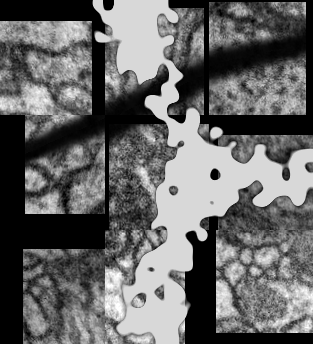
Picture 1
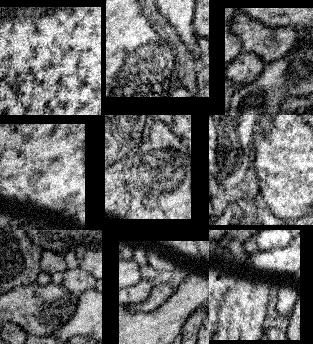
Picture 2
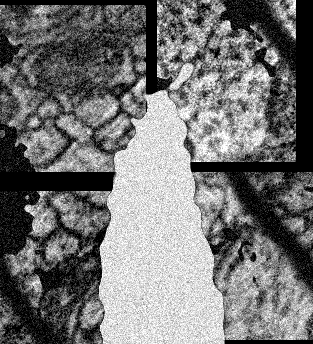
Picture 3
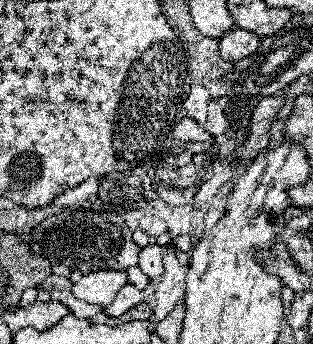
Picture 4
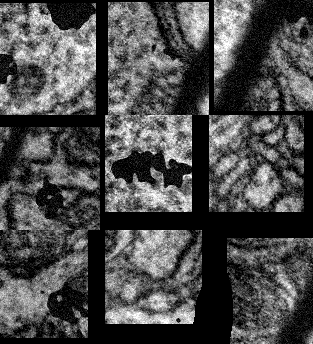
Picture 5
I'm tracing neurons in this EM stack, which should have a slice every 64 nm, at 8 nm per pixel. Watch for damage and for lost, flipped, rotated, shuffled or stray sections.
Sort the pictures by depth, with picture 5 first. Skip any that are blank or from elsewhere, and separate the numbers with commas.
5, 1, 2, 3, 4

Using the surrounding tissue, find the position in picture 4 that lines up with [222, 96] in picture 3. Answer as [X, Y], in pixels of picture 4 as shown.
[67, 118]

